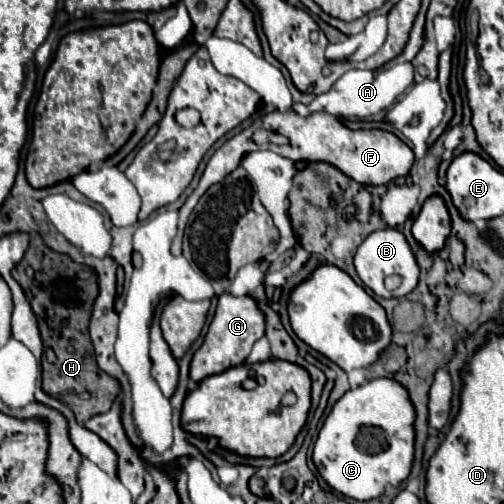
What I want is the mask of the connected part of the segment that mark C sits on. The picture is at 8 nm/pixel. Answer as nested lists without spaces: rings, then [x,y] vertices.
[[[372,378],[334,404],[314,444],[312,460],[336,492],[354,500],[380,498],[388,484],[400,486],[412,470],[414,420],[416,410],[408,390],[392,378]]]

